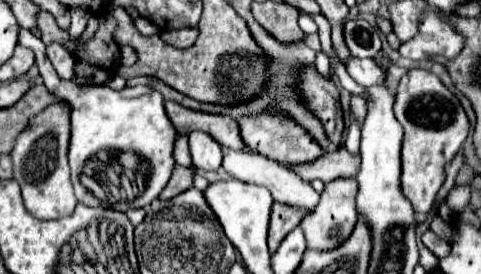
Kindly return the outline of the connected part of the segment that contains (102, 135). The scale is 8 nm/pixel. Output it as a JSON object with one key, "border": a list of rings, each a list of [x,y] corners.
{"border":[[[21,29],[18,44],[28,46],[36,54],[36,66],[40,70],[40,76],[44,78],[44,84],[50,92],[54,92],[61,100],[72,104],[72,138],[70,138],[70,168],[72,168],[72,184],[76,198],[88,206],[102,206],[90,190],[80,184],[80,174],[84,168],[84,162],[90,160],[100,150],[130,150],[140,154],[152,168],[146,184],[146,192],[140,196],[140,206],[148,206],[168,184],[172,168],[174,168],[174,142],[176,142],[176,128],[166,116],[164,110],[164,98],[160,92],[156,92],[150,86],[126,86],[124,90],[112,90],[110,86],[86,86],[78,88],[74,82],[62,80],[54,68],[50,66],[50,60],[46,56],[46,46],[42,40],[31,30]]]}

